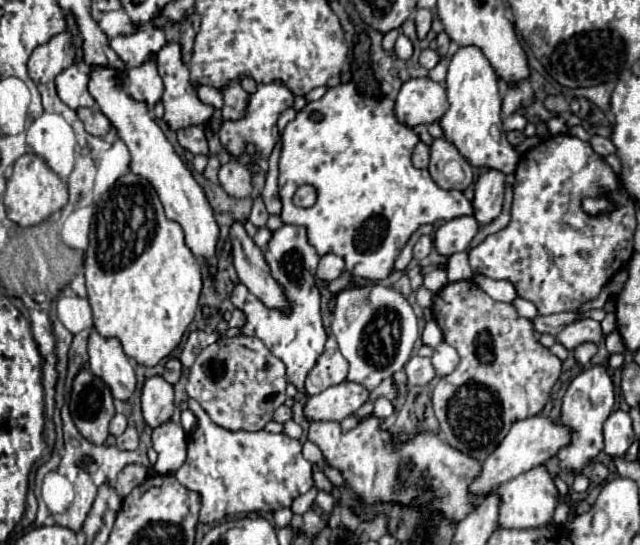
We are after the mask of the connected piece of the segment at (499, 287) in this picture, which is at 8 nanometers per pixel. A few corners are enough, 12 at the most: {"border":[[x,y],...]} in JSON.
{"border":[[476,275],[474,283],[492,299],[512,303],[518,297],[510,281]]}

